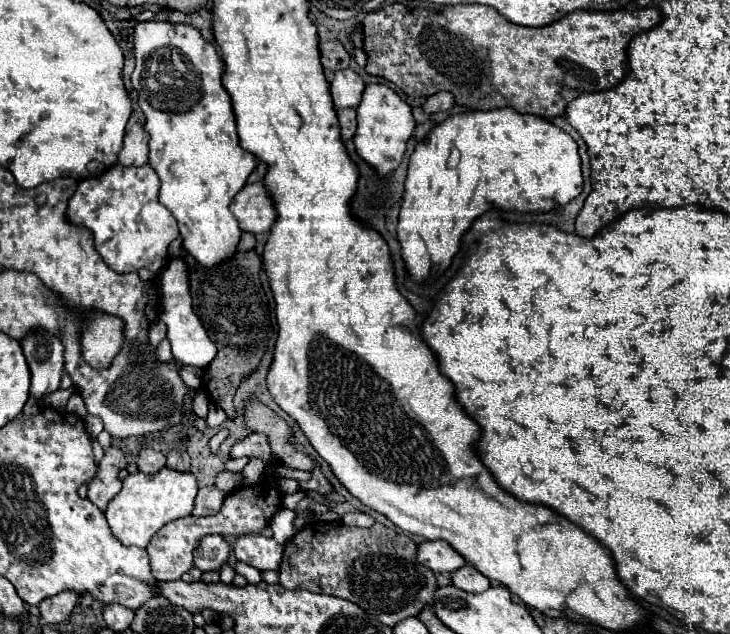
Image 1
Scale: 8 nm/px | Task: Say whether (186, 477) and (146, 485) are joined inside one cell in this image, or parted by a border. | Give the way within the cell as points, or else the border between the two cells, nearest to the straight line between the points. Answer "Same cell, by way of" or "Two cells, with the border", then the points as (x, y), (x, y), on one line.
Same cell, by way of (158, 489)

